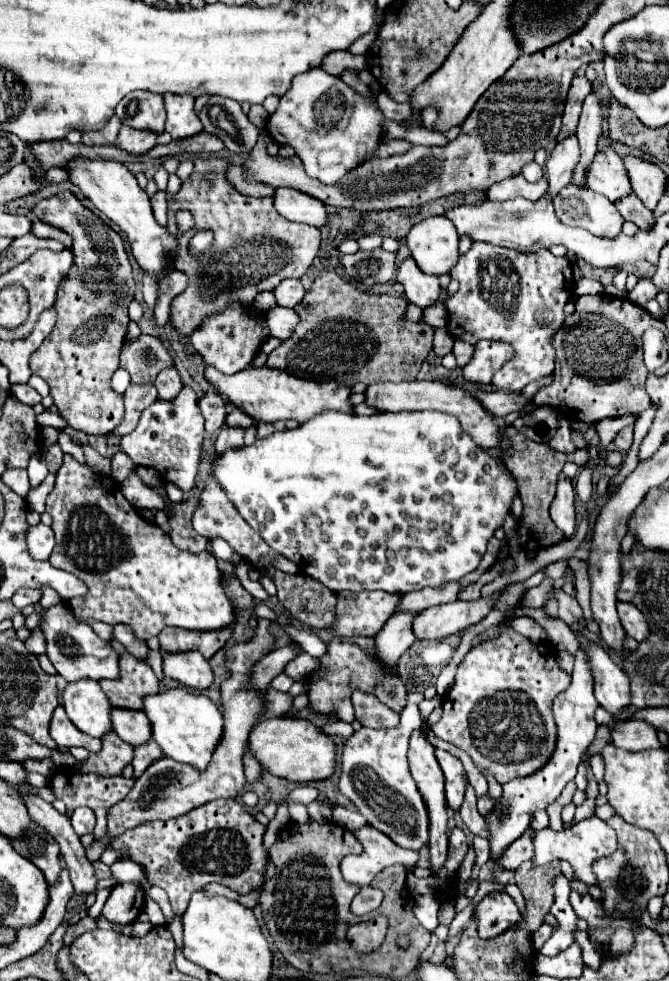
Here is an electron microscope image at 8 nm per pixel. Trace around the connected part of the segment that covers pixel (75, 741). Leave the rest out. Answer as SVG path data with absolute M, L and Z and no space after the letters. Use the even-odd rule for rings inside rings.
M61 706L55 710L53 720L51 720L51 736L53 736L53 740L57 742L59 748L79 746L79 748L85 748L89 752L99 752L101 750L101 740L79 732L71 724L71 720L67 720L67 714L63 712Z

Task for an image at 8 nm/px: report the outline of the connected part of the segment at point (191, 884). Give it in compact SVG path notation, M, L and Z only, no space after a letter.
M227 798L227 800L211 800L211 802L203 804L203 808L193 808L191 812L187 812L179 818L173 818L173 820L157 820L139 825L125 832L123 836L115 838L109 844L109 848L129 852L129 856L125 856L125 858L135 860L137 864L141 864L147 870L151 884L155 884L167 892L173 912L177 916L181 916L187 910L191 894L211 882L223 884L239 894L249 894L263 886L265 870L267 870L267 862L269 862L269 854L263 846L265 830L267 828L263 824L259 824L241 802Z

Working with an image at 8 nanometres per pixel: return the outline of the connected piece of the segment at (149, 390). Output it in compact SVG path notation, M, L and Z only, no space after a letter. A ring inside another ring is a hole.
M129 384L127 392L123 394L123 400L125 400L125 418L119 424L119 428L113 432L115 436L125 436L135 430L143 410L157 400L157 390L153 384L145 384L145 386Z

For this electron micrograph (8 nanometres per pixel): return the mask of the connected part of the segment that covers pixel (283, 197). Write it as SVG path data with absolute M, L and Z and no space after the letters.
M277 188L273 194L273 204L277 212L291 222L303 222L319 230L327 224L325 204L313 196L307 196L305 192L295 192L293 188Z

